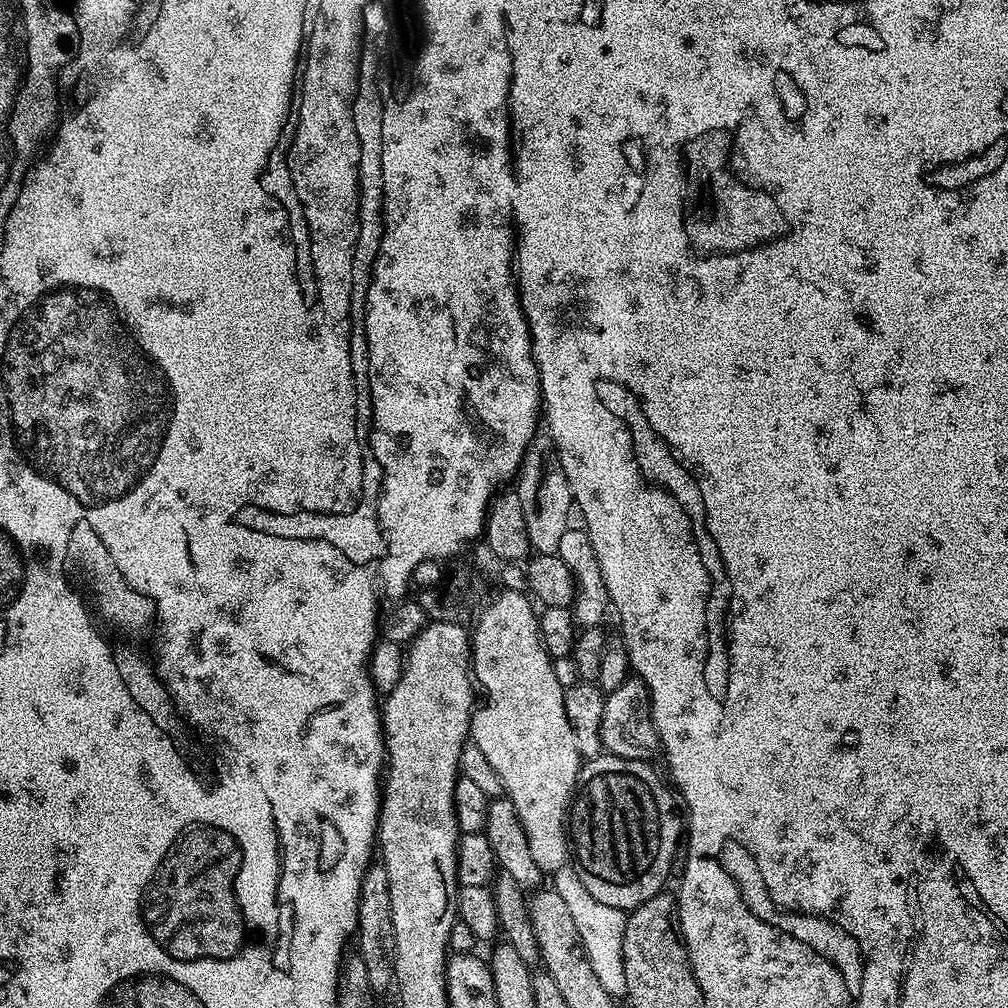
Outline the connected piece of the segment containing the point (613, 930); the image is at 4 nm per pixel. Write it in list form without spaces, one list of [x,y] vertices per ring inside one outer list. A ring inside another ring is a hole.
[[[565,864],[560,867],[552,874],[552,880],[554,880],[552,890],[565,899],[566,906],[573,915],[574,926],[577,927],[579,937],[582,938],[583,948],[587,952],[587,957],[590,958],[590,966],[593,967],[594,974],[614,998],[623,997],[626,994],[624,955],[622,954],[622,934],[625,932],[627,920],[625,911],[598,902],[582,884],[573,865]]]

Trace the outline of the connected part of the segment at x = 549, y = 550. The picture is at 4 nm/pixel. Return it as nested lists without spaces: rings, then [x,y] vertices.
[[[537,434],[534,437],[528,447],[528,453],[524,455],[524,463],[520,466],[515,484],[514,491],[521,500],[526,534],[529,536],[531,547],[542,556],[557,555],[558,542],[562,542],[562,534],[566,534],[570,527],[571,520],[568,519],[571,518],[572,512],[574,516],[574,501],[570,482],[562,470],[562,462],[552,444],[551,436]]]

